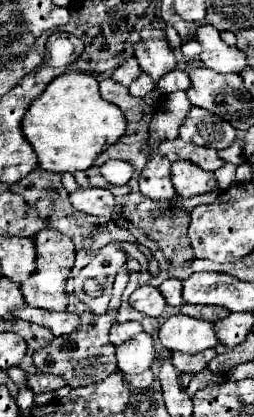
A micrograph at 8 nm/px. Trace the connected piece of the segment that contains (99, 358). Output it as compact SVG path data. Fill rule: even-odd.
M120 269L113 284L112 298L108 310L105 314L101 314L101 316L91 314L89 310L85 310L87 306L83 306L83 304L79 302L79 298L75 298L75 294L71 294L71 296L69 296L69 306L67 306L67 310L69 310L69 312L75 312L75 314L81 314L81 328L79 328L77 332L55 338L49 346L37 350L37 352L33 354L35 366L37 366L41 372L49 372L49 374L57 374L57 376L65 378L71 388L85 386L85 384L89 384L89 382L101 382L101 380L105 380L105 378L107 378L107 372L111 372L111 366L113 366L113 360L115 360L115 346L109 342L109 328L115 324L115 318L117 318L118 310L121 305L121 296L128 281L129 272Z

